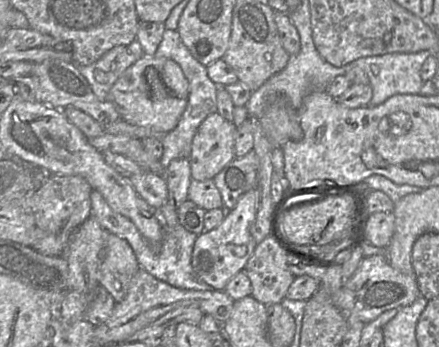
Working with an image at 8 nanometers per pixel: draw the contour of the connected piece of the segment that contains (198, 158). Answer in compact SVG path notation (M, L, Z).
M217 112L203 120L191 146L189 161L192 179L213 179L235 158L236 129L232 121L226 120Z

